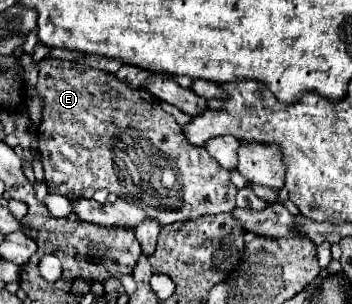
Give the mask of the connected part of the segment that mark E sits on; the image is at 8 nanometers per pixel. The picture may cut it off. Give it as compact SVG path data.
M51 58L39 60L37 90L45 100L43 122L37 130L37 152L45 168L45 184L51 194L55 192L67 198L91 198L97 190L105 188L117 198L139 206L159 224L191 220L203 214L231 212L235 208L237 188L231 182L229 170L209 156L205 148L189 146L189 142L181 138L181 126L171 114L161 110L159 100L147 90L131 88L127 82L115 78L115 74L85 68L79 62Z

